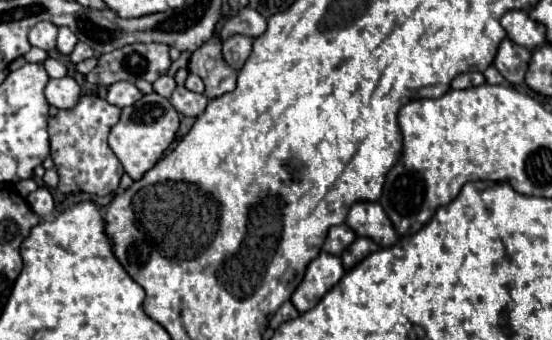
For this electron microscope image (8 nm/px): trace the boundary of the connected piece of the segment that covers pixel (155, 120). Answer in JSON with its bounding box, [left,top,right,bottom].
[109,93,179,181]

